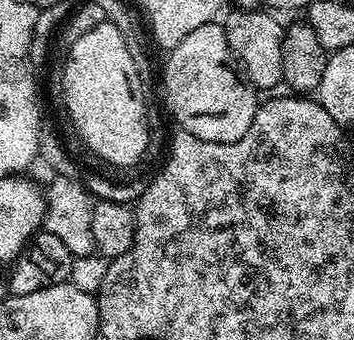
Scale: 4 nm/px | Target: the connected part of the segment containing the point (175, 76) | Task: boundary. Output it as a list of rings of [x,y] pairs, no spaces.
[[[212,21],[198,26],[193,33],[186,34],[185,39],[171,49],[166,57],[168,59],[163,67],[163,75],[161,71],[161,83],[163,79],[163,91],[167,94],[171,115],[179,122],[178,126],[182,130],[193,137],[201,137],[201,141],[214,143],[232,143],[249,133],[249,125],[253,125],[257,106],[257,91],[241,74],[236,57],[229,49],[222,22]]]

